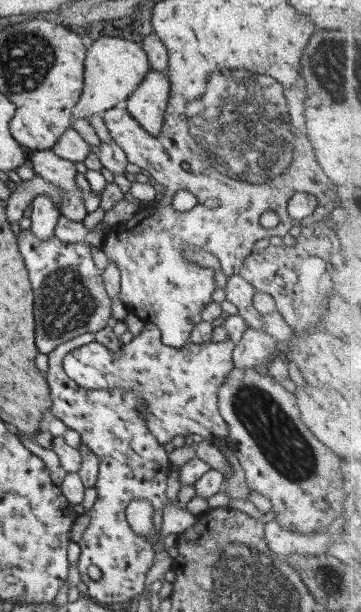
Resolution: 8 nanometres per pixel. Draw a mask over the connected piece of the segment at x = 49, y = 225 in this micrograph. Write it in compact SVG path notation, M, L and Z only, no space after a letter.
M39 193L31 203L31 232L41 240L54 235L60 212L49 195Z

